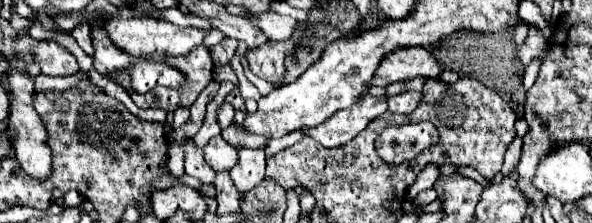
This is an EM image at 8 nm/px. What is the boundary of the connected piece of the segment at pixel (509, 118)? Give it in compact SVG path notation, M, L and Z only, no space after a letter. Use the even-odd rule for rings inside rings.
M430 78L424 86L422 104L412 112L412 122L430 120L438 128L440 142L436 144L436 150L434 150L436 160L448 160L448 164L456 164L456 166L472 166L489 180L492 180L501 170L502 164L504 164L504 154L506 154L510 142L516 138L516 130L514 130L516 118L518 118L516 112L512 110L512 106L506 100L502 100L494 90L486 88L482 82L478 82L474 78L462 78L456 84L446 84L442 80Z

